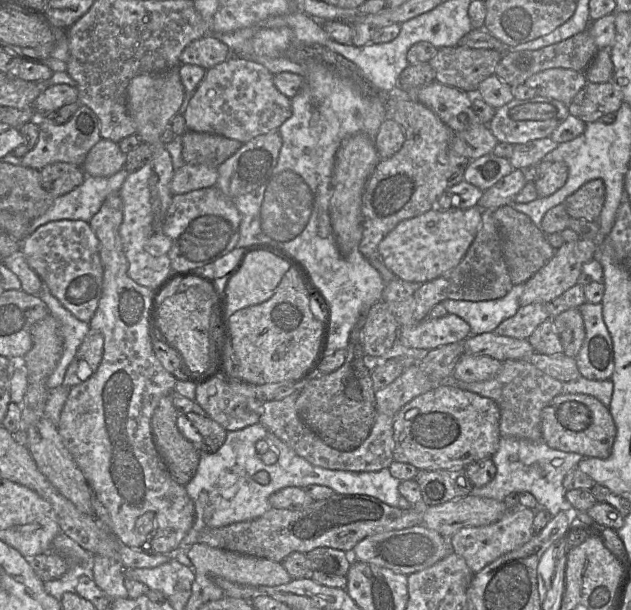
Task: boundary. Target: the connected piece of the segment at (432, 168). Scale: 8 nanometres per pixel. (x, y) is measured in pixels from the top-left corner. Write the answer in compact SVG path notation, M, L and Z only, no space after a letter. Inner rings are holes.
M292 41L283 57L300 65L323 64L340 77L349 79L363 96L379 98L388 111L388 118L396 120L404 130L405 142L402 148L392 157L379 161L362 195L363 235L358 249L367 259L379 257L378 246L383 238L401 221L436 207L443 192L464 180L465 170L471 160L454 152L455 132L429 107L401 91L399 83L396 91L388 93L380 90L363 78L355 64L322 45L293 47Z

